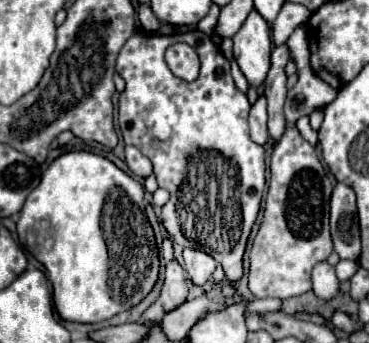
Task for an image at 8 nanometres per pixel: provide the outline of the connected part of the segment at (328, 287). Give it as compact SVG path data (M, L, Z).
M321 261L313 267L313 291L321 299L331 299L339 289L339 279L335 277L335 269L327 263Z

